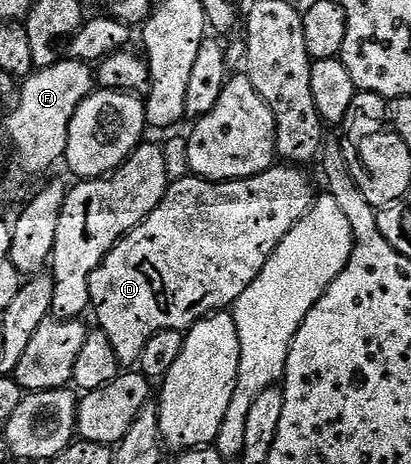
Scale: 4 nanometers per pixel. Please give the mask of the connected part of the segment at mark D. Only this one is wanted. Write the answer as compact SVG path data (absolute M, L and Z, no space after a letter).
M274 164L261 174L250 178L240 178L234 182L208 182L206 178L196 176L186 176L170 181L167 192L155 208L155 212L151 212L151 216L144 218L130 234L120 238L117 245L111 248L108 256L101 261L99 268L95 268L95 272L91 272L89 277L89 301L92 313L97 313L96 325L105 333L107 340L111 340L111 348L115 348L115 356L122 367L133 368L140 363L143 344L147 344L147 340L151 340L155 332L160 330L188 331L189 327L194 326L200 318L207 318L211 314L232 307L233 303L239 300L239 296L243 296L243 292L253 283L255 276L263 272L263 264L267 264L267 260L275 252L283 236L287 236L287 232L295 228L297 221L309 211L309 207L313 204L315 189L313 190L312 184L309 183L308 176L300 174L297 170L300 169L289 164Z

